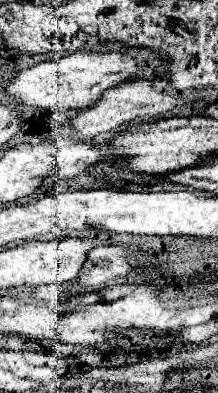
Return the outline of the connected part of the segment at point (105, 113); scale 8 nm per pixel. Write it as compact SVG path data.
M128 81L122 85L116 85L108 91L104 91L104 95L100 97L100 103L92 105L90 109L80 109L76 111L74 117L70 117L70 125L82 133L84 137L96 137L100 133L108 133L114 127L122 125L122 123L130 123L136 117L150 117L150 115L162 115L174 107L184 105L184 99L178 93L168 93L156 87L156 81Z

